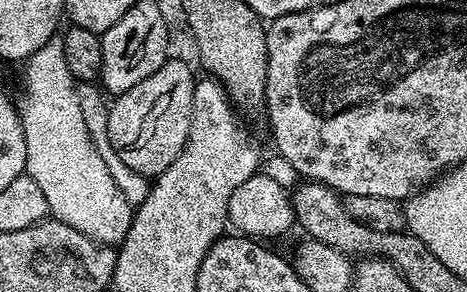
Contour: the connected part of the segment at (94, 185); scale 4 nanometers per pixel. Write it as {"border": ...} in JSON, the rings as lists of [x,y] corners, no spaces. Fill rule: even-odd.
{"border":[[[55,35],[23,64],[23,92],[19,97],[22,128],[26,138],[24,173],[44,191],[48,213],[81,231],[95,243],[122,243],[134,209],[115,184],[95,148],[83,121],[77,83],[65,61],[64,42]]]}

